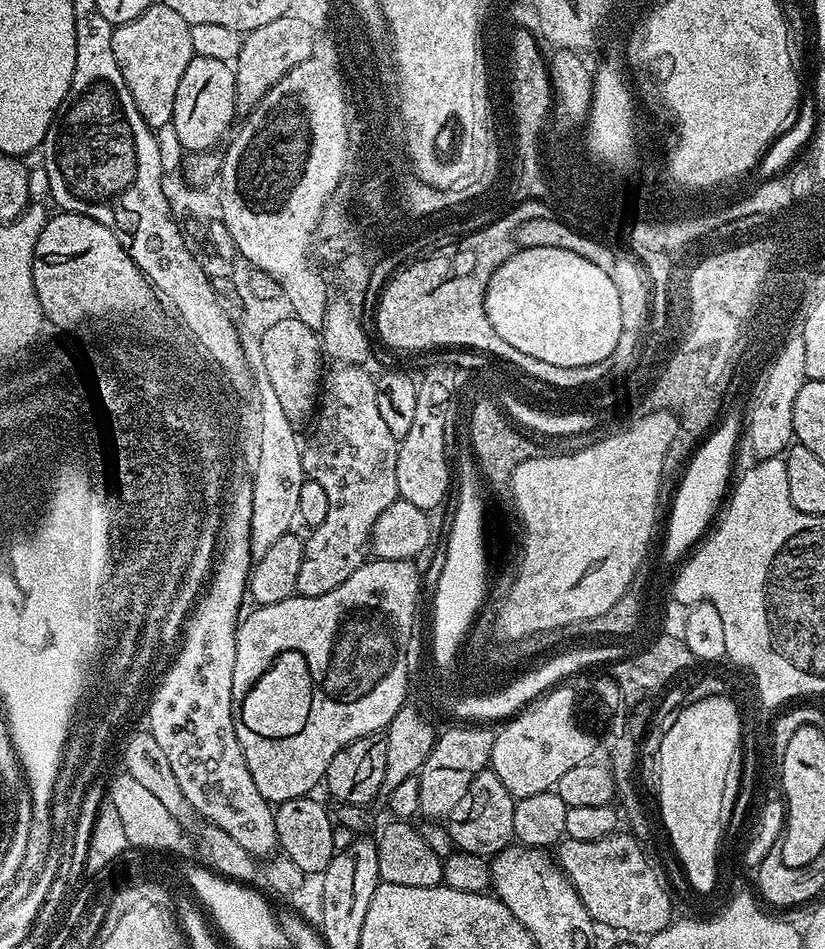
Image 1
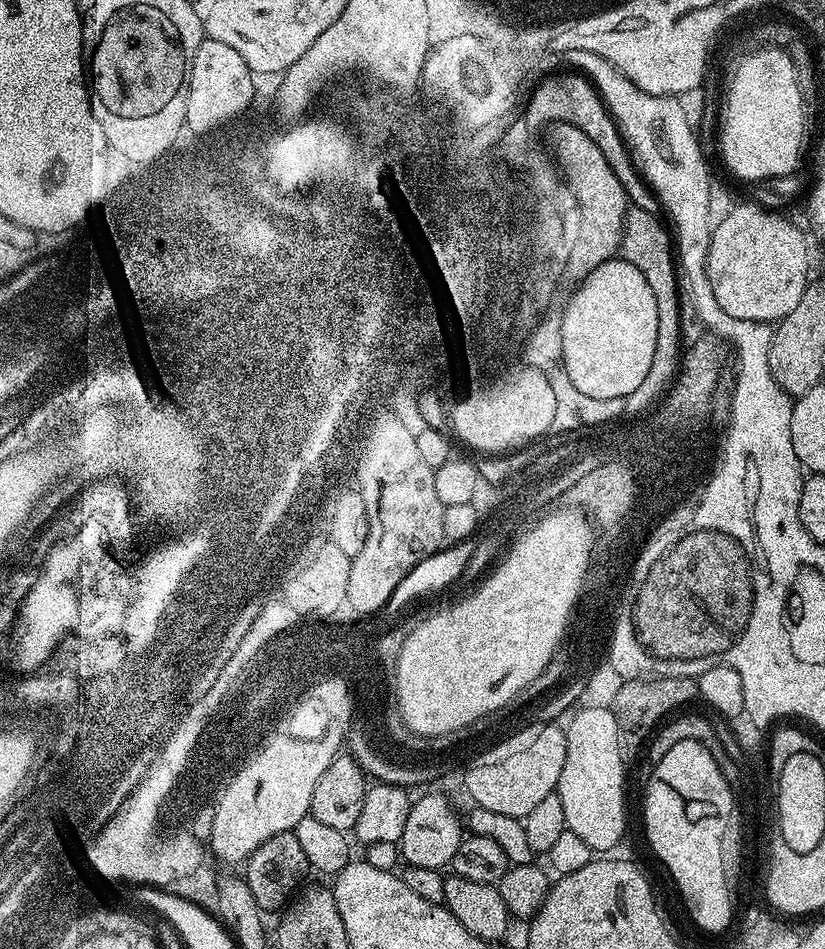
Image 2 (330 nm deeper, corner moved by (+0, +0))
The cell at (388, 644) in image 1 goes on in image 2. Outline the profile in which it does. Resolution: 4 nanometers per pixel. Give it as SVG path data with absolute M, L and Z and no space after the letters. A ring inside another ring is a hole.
M280 740L280 744L272 744L260 760L252 760L240 772L239 779L235 780L232 787L225 793L223 800L214 800L214 822L213 832L210 839L212 852L220 860L228 864L243 865L262 842L274 838L283 832L293 831L302 818L309 815L312 810L312 799L314 798L314 786L318 778L326 770L326 766L338 754L335 743L325 744L296 744L296 740Z

